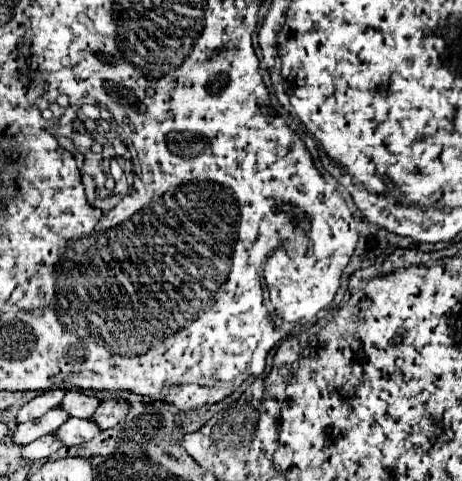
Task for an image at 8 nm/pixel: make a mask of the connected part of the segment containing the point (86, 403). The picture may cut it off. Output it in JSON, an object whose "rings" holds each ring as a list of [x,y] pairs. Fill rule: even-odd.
{"rings":[[[67,391],[67,395],[63,397],[63,401],[59,403],[59,407],[63,411],[67,411],[69,417],[79,417],[79,419],[89,419],[95,409],[99,407],[99,401],[95,397],[83,395],[79,391]]]}

